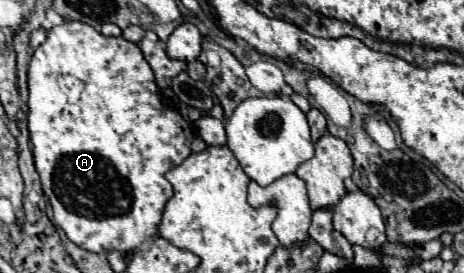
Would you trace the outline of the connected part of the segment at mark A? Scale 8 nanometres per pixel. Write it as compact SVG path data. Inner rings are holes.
M66 19L62 25L56 25L46 31L46 41L34 51L34 55L28 63L28 103L26 105L28 105L28 129L30 129L30 141L32 141L32 155L34 155L36 171L42 181L42 191L54 209L54 223L68 235L68 239L82 249L107 255L112 249L134 251L140 247L140 243L144 239L154 237L156 225L160 223L160 217L164 213L164 201L168 201L168 197L172 197L172 185L166 181L164 175L168 169L180 165L180 161L184 161L184 157L188 157L188 153L192 153L190 143L194 139L194 129L160 93L160 89L154 81L154 73L152 73L150 65L146 63L140 47L132 41L126 41L124 37L106 37L82 21ZM74 81L78 81L82 87L78 99L70 99Z

